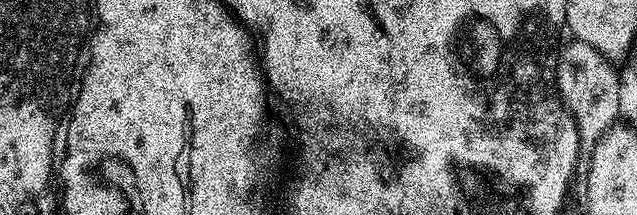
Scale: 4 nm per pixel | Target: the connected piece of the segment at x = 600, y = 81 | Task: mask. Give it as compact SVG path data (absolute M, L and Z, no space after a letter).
M572 41L558 57L554 69L554 87L561 103L575 118L579 132L580 152L577 155L574 179L583 184L590 174L591 156L599 138L609 128L614 127L620 117L619 84L620 75L614 65L604 56L581 41Z

